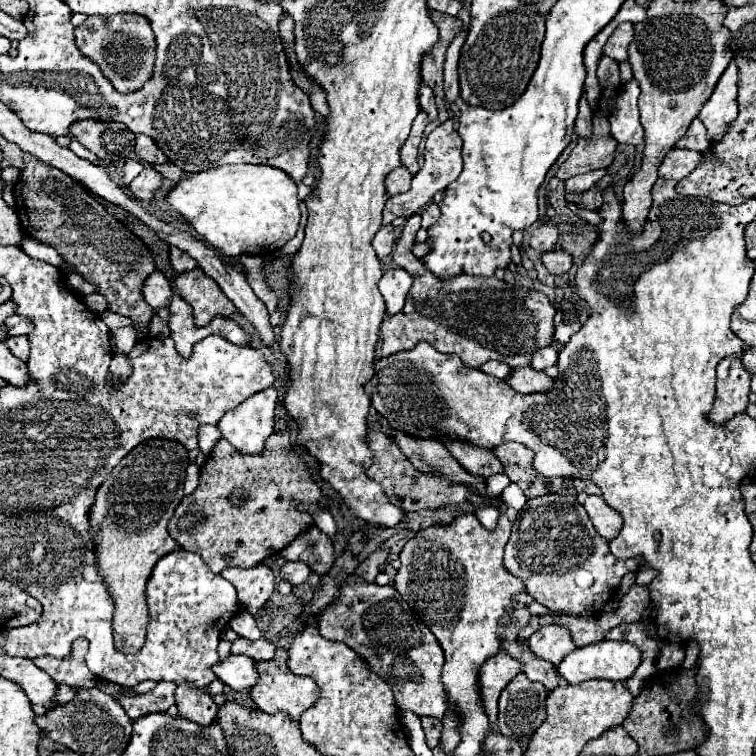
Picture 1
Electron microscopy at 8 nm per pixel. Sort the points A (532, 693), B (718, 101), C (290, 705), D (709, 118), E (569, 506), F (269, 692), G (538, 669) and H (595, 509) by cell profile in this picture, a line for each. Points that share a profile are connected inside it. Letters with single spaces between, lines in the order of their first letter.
A
B D
C F
E
G
H

